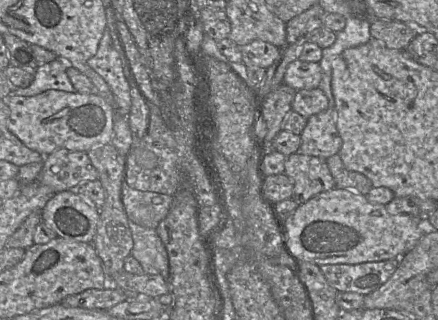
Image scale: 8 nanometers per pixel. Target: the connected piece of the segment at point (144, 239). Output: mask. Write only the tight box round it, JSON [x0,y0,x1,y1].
[128,220,168,278]

